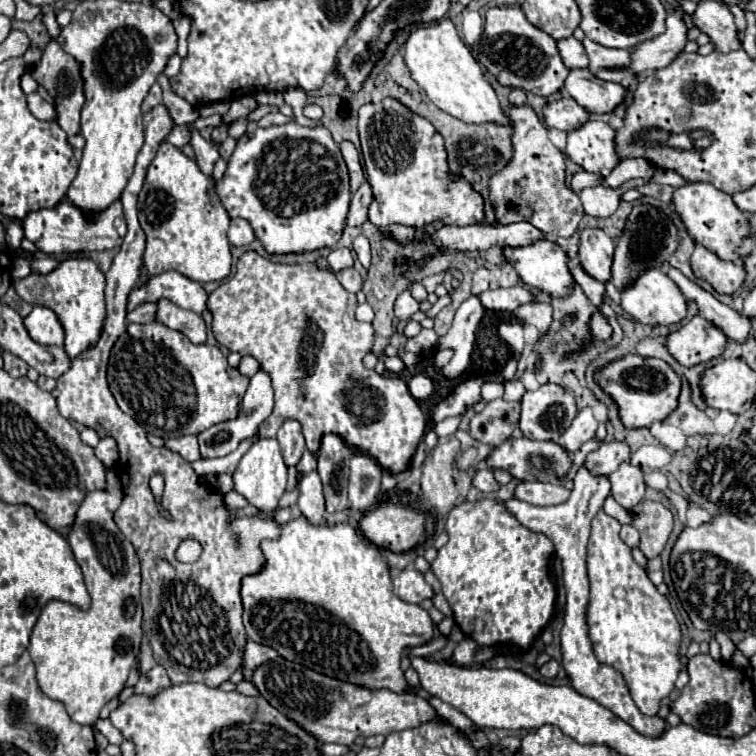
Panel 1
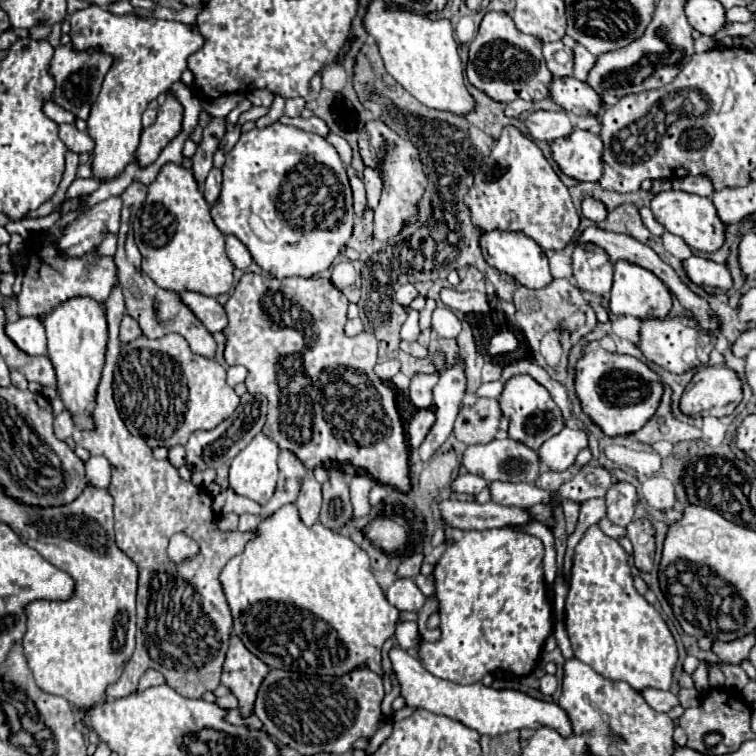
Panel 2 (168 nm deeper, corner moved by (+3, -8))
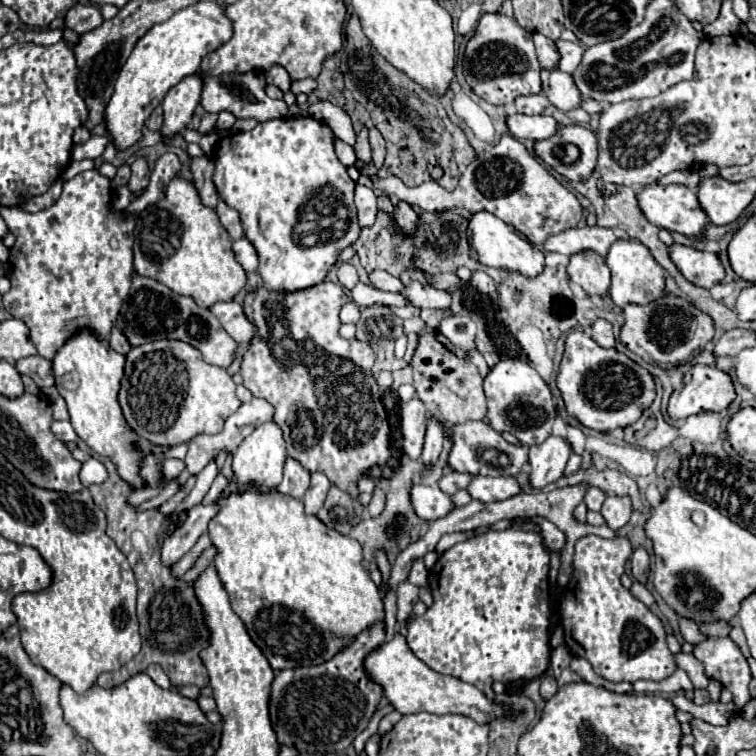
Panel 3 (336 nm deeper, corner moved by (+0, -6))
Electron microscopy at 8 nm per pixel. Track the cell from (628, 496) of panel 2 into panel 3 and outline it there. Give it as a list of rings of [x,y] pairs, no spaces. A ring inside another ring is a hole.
[[[609,495],[603,503],[603,517],[607,521],[607,525],[611,529],[619,529],[623,527],[629,517],[631,517],[631,501],[627,497],[617,497],[617,495]]]

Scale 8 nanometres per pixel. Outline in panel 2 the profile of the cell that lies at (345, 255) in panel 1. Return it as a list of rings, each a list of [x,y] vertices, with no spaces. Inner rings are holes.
[[[340,261],[332,267],[332,283],[338,289],[344,289],[348,285],[352,285],[356,281],[356,271],[354,265],[350,261]]]

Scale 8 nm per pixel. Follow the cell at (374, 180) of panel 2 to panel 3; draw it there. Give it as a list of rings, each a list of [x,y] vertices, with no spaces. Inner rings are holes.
[[[369,127],[369,143],[373,149],[373,163],[377,167],[381,167],[383,159],[385,159],[385,139],[377,127]]]

